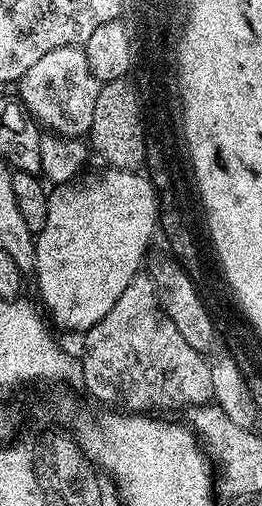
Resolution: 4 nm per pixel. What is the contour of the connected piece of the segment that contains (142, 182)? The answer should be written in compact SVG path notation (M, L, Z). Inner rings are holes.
M108 165L102 171L89 171L69 183L56 184L49 191L47 225L36 232L37 241L37 291L41 294L40 306L49 310L48 318L65 331L84 333L107 317L107 312L119 301L123 289L131 285L133 278L146 262L145 250L158 230L158 200L156 189L148 174L124 171Z

